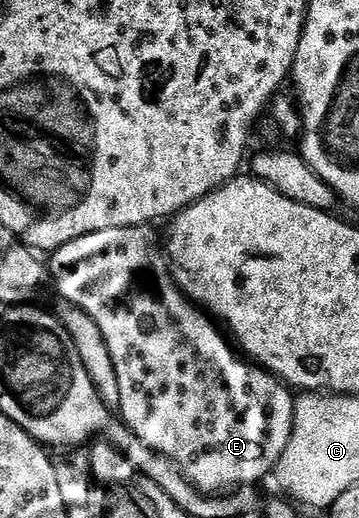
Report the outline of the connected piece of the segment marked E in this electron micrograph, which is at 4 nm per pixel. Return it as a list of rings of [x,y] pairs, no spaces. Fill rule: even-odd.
[[[137,227],[94,231],[90,235],[82,235],[82,239],[74,239],[66,243],[61,249],[51,254],[51,280],[53,282],[56,280],[57,289],[69,301],[67,303],[69,306],[81,309],[83,313],[90,315],[90,319],[94,319],[94,323],[98,323],[98,331],[102,331],[102,339],[106,339],[110,347],[110,355],[116,364],[118,379],[121,386],[124,386],[120,391],[119,416],[132,433],[138,435],[142,443],[146,443],[146,447],[150,447],[155,453],[160,453],[166,459],[173,461],[183,471],[185,479],[205,495],[224,495],[229,491],[259,486],[258,483],[263,477],[273,476],[276,465],[282,459],[282,451],[286,451],[286,443],[290,443],[292,424],[296,414],[293,390],[276,374],[269,373],[259,364],[241,356],[234,348],[233,342],[226,336],[225,330],[197,302],[184,296],[183,289],[176,284],[170,272],[169,262],[161,246],[160,249],[156,246],[156,237],[150,230],[151,228],[148,227]],[[128,384],[136,385],[136,389],[128,389]]]

